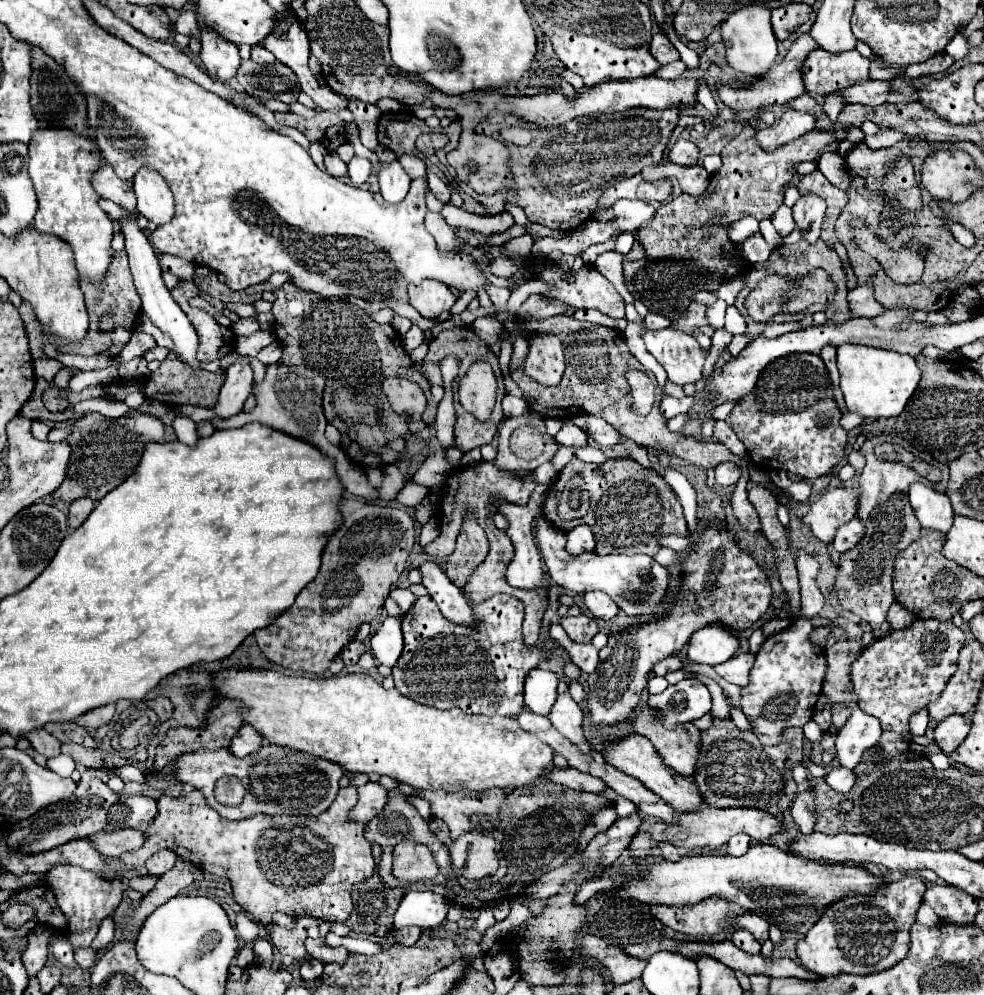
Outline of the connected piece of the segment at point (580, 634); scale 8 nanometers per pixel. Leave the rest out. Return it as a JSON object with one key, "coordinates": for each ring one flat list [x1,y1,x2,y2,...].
{"coordinates":[[584,614,584,618,580,618,580,616,562,616,560,626,566,630,566,634,570,636,572,642,590,642,594,638,594,634,598,632,596,620,592,618,592,628,590,628,590,618,586,614]]}

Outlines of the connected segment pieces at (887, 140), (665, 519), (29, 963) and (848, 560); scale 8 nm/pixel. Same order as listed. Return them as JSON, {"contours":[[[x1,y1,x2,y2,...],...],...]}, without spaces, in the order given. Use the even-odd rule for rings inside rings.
{"contours":[[[880,128,878,134,874,136,866,136,864,142,868,144,868,148,876,150,876,148,890,148,894,142,902,142,902,140,924,140,922,136,904,136,904,132,896,132,892,128]],[[576,456,560,470,558,482,570,482,580,476,586,490,590,492,590,510,582,518,596,536,596,554,648,554,656,556,660,550,662,536,688,536,686,520,682,516,682,506,674,490,666,480,650,470,640,466,636,460,608,458,604,464,588,464]],[[38,924,30,934,32,934,32,944,22,954,22,964,30,976,36,976,48,960,48,938,52,934,52,928]],[[890,436,872,438,872,440,866,440,860,448,860,452,866,458,866,466,858,474,860,496,858,496,856,516,864,524,866,532,864,532,864,538,860,540,860,544,856,544,848,552,840,554,838,576,836,576,836,584,834,584,840,604,846,610,852,610,854,614,862,616,872,626,872,630,878,638,890,634,890,628,886,622,886,612,894,602,894,594,892,594,894,560,904,548,908,548,908,544,912,544,920,536,918,520,914,518,914,514,910,514,908,488,914,482,926,480,904,464,876,460,874,446,886,441,895,441,895,438]]]}

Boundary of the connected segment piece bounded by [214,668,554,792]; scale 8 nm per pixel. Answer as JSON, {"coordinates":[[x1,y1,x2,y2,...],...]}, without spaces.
{"coordinates":[[228,668,214,676,214,686,218,694,240,698,244,702,244,720,252,724,268,742,332,760,352,774,390,776,398,782,410,784,416,790,516,790,534,784,536,780,544,780,554,760,554,750,532,734,524,732,514,718,472,716,464,714,460,708,438,710,422,706,402,696,396,688,386,690,372,676,360,672,330,678,310,678,286,676,274,670]]}

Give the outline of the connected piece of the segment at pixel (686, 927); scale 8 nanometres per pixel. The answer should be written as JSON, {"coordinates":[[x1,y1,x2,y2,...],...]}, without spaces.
{"coordinates":[[708,898,696,906,652,906,652,914,668,928,692,938,710,938,718,934,730,918,730,904,722,898]]}

